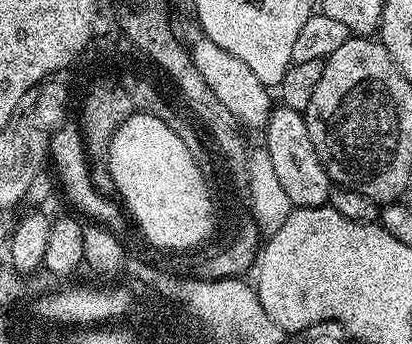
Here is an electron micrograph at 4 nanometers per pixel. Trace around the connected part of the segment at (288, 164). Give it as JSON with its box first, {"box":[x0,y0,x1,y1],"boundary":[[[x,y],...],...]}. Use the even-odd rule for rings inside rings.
{"box":[264,105,332,208],"boundary":[[[279,105],[277,108],[271,109],[270,121],[266,123],[264,133],[266,133],[264,149],[272,160],[272,168],[284,187],[291,207],[312,208],[327,205],[330,201],[332,183],[312,144],[312,136],[308,136],[305,113]]]}

